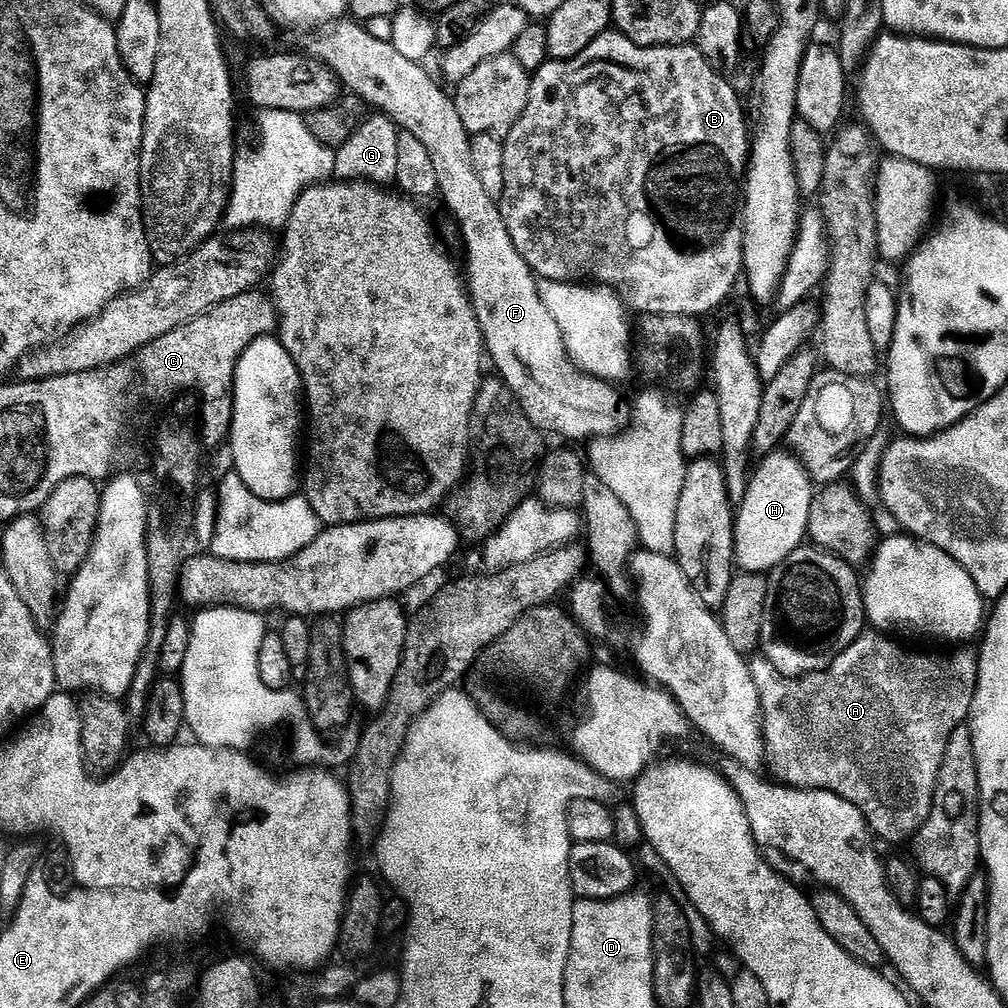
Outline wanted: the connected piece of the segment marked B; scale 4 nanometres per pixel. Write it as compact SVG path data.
M609 30L603 32L598 38L594 38L594 42L590 42L590 46L586 46L586 50L582 50L582 54L578 54L569 60L549 59L547 64L543 64L539 70L531 73L532 85L530 86L530 98L526 102L526 110L522 110L522 118L518 118L518 122L503 137L504 157L502 158L502 178L504 179L504 189L499 198L500 213L506 222L506 230L510 230L510 238L514 242L514 250L518 250L518 254L522 254L522 258L526 262L526 266L530 266L530 270L536 273L540 280L553 280L554 282L562 282L563 284L584 284L591 282L596 286L603 286L605 289L611 290L629 309L632 308L636 312L645 312L648 318L653 316L690 316L693 318L704 318L707 312L712 312L720 304L723 296L728 296L732 292L732 287L739 281L742 276L742 232L738 224L738 197L742 192L742 173L746 168L746 157L750 152L750 124L746 119L746 108L740 105L740 96L727 84L725 77L719 72L715 72L710 66L710 62L706 62L706 58L702 58L700 49L695 43L679 44L678 46L666 46L665 48L643 48L634 42L630 42L630 38L626 38L619 30Z

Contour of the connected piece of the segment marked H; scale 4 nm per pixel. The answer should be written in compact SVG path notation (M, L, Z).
M787 451L769 452L759 463L756 473L755 468L751 473L752 481L744 492L744 501L741 504L739 501L734 512L734 564L741 573L767 574L787 560L791 552L797 552L802 547L814 495L814 484L808 472Z

